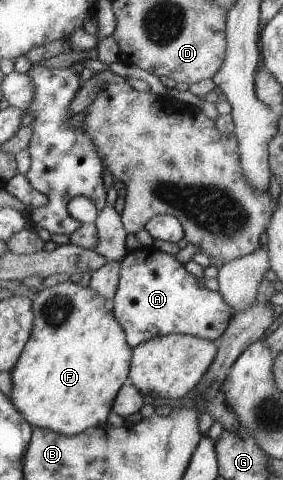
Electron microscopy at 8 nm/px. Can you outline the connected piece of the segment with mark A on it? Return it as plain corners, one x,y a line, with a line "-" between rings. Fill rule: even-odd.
152,246
141,247
127,251
120,262
111,312
131,349
149,338
167,334
189,335
212,341
223,334
231,317
231,308
227,302
223,302
219,291
196,284
197,278
173,255

